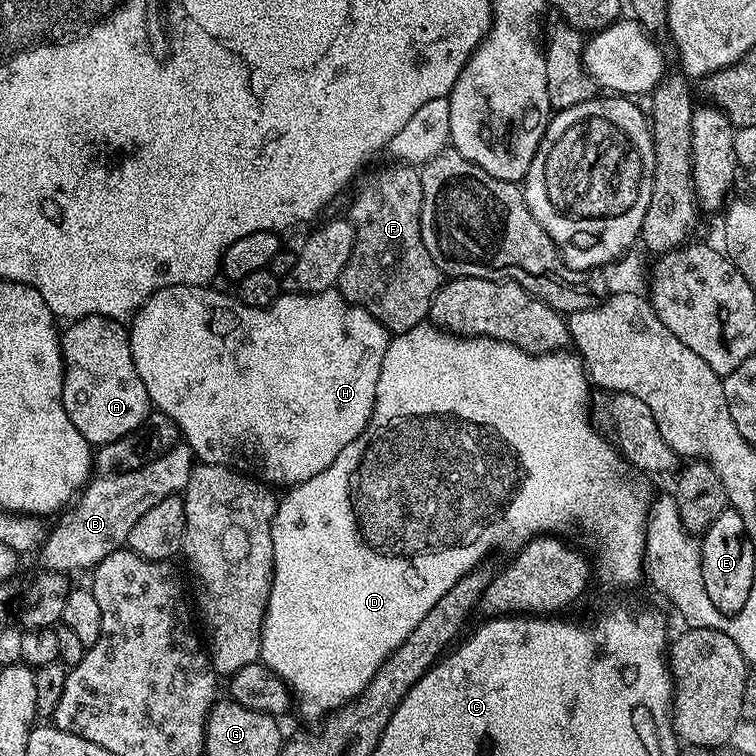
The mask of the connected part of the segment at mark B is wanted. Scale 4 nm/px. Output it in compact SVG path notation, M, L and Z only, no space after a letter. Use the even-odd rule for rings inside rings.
M181 442L175 444L165 456L138 470L113 476L96 476L79 493L75 503L59 517L61 520L53 528L51 525L42 545L43 567L49 572L73 574L79 568L91 570L102 562L102 558L121 551L127 545L130 530L134 530L134 522L138 522L146 510L158 506L162 498L183 493L193 463L192 449Z

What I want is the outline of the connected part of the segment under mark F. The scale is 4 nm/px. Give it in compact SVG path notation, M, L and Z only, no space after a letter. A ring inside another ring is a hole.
M403 162L393 165L366 177L352 200L352 253L340 271L338 291L351 304L366 309L389 333L395 334L429 319L442 273L422 242L420 173Z

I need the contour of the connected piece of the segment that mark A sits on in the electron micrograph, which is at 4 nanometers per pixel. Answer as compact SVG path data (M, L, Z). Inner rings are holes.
M84 316L80 320L71 321L63 329L60 338L60 350L64 358L64 385L60 401L64 403L70 422L86 438L89 445L109 444L143 424L150 411L150 401L146 394L146 386L142 386L142 378L138 378L138 370L132 357L132 337L129 329L119 320L111 320L105 316Z

